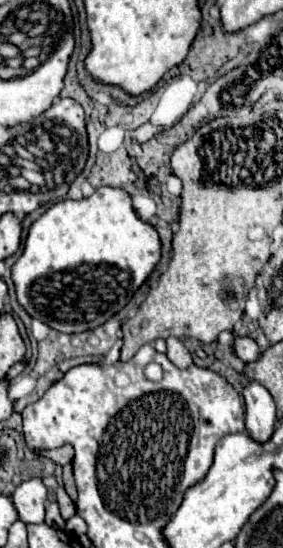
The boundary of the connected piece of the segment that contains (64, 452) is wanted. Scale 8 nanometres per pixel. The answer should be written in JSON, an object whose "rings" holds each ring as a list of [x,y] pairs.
{"rings":[[[68,444],[64,448],[56,448],[52,452],[36,452],[36,454],[46,456],[46,458],[50,458],[52,462],[56,462],[60,466],[66,466],[66,464],[72,462],[72,448],[68,448]]]}

